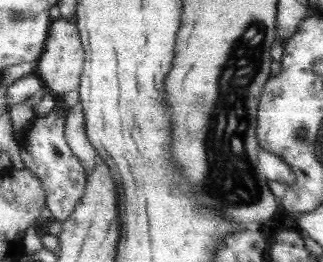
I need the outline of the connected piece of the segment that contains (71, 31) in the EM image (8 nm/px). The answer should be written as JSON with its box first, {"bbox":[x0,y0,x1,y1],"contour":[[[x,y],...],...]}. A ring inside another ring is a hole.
{"bbox":[37,18,86,101],"contour":[[[58,18],[53,21],[51,26],[51,36],[48,38],[47,48],[39,58],[37,72],[45,82],[47,91],[51,92],[60,101],[62,96],[79,90],[85,65],[86,49],[84,48],[80,28],[74,20],[64,20]]]}

